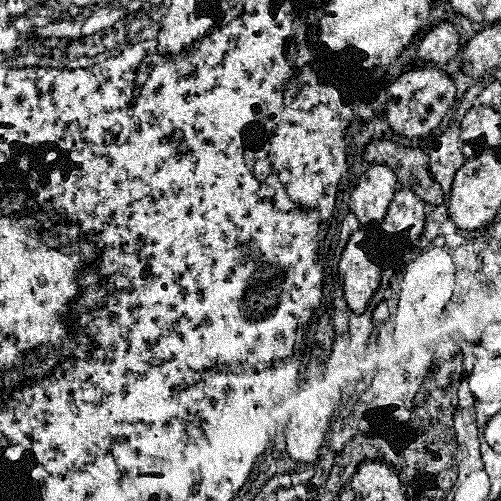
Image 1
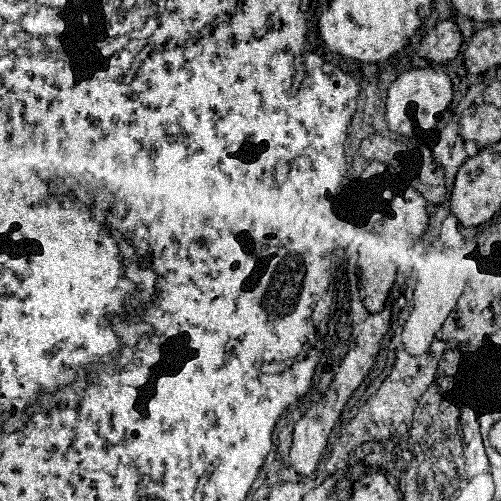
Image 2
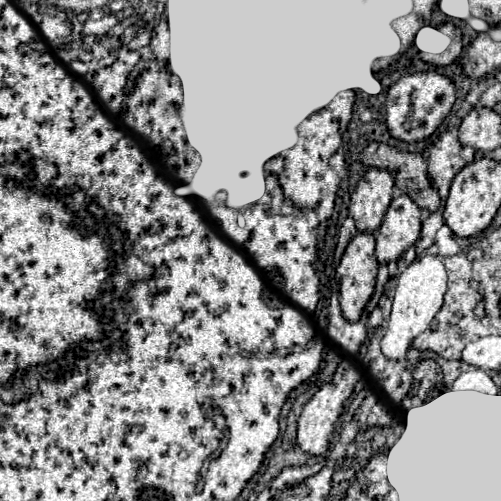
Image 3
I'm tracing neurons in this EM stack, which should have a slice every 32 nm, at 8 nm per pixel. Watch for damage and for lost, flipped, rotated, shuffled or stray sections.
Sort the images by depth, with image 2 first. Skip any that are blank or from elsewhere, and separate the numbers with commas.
2, 3, 1

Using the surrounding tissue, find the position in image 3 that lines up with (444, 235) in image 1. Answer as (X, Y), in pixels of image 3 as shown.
(437, 242)

